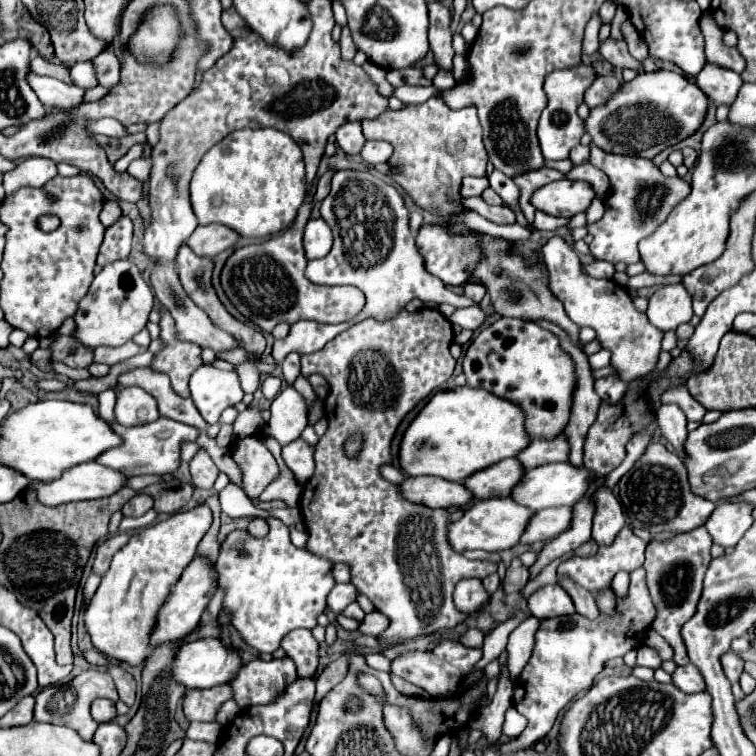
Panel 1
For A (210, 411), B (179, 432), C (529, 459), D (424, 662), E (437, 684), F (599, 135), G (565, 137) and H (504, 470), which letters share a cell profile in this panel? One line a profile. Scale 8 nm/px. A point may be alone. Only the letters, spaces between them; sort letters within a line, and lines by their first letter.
A
B
C
D E
F
G
H

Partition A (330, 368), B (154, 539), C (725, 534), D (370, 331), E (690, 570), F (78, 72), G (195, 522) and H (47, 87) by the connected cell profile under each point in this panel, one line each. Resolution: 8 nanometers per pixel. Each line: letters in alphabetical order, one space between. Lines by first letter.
A D
B G
C
E
F
H

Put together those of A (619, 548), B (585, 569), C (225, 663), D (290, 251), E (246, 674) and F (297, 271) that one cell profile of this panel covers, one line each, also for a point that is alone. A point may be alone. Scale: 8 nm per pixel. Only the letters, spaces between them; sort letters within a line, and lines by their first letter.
A B
C
D F
E

